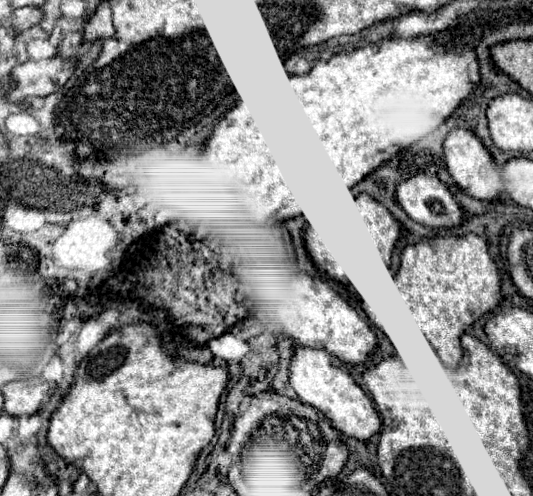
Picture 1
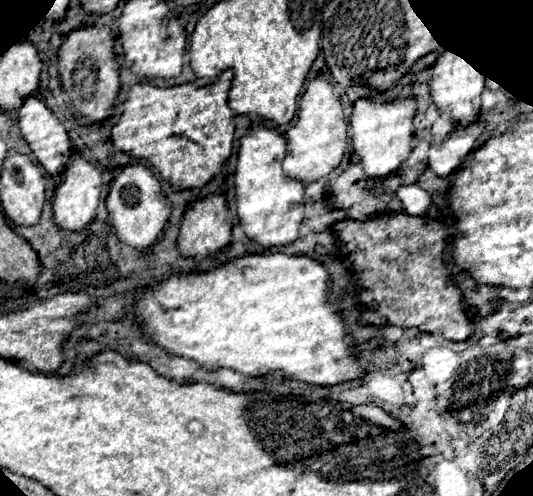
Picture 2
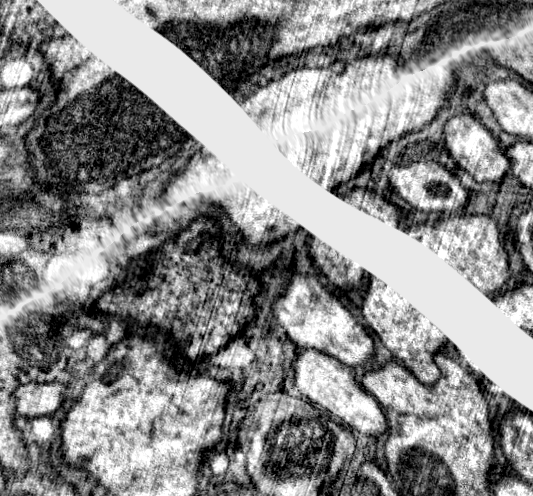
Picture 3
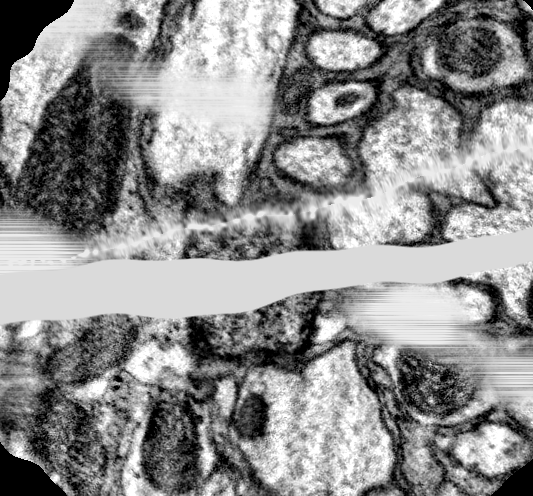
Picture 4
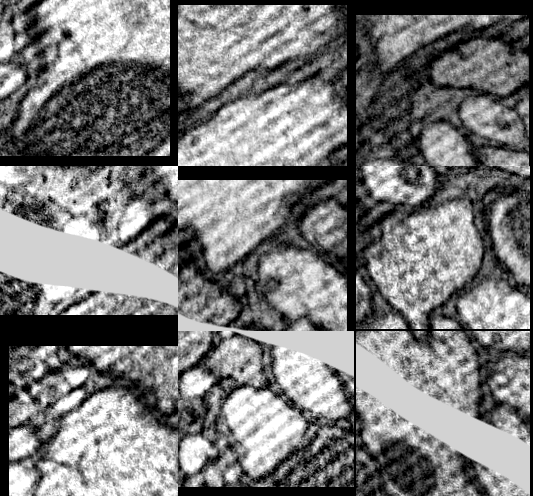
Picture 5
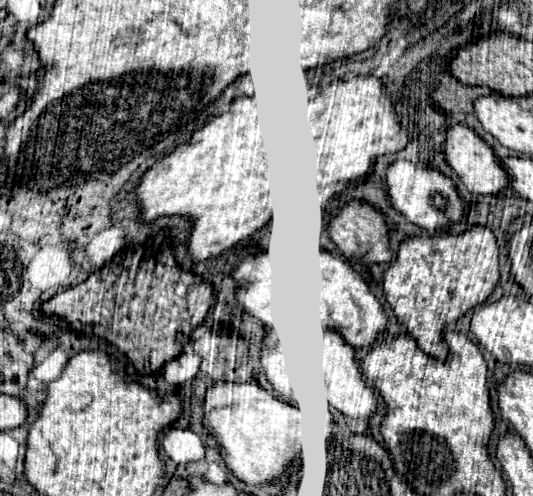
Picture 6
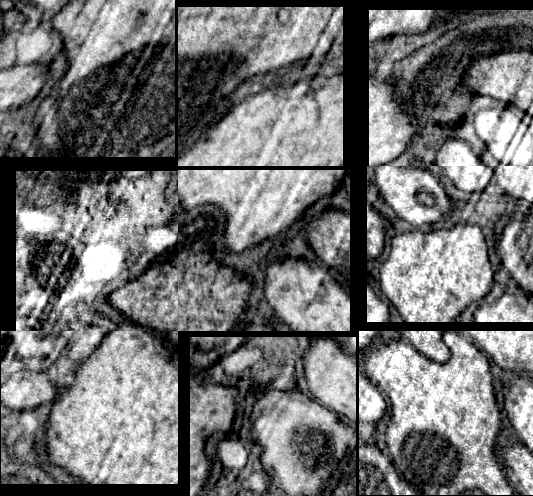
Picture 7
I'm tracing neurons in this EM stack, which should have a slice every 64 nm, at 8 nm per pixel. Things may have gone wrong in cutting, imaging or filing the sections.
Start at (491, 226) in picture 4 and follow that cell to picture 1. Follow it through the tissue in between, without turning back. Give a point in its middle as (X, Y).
(440, 445)

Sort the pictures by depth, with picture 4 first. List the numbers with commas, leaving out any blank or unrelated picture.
4, 1, 3, 7, 6, 5, 2

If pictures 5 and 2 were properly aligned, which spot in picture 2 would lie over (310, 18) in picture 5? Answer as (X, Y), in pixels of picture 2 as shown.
(82, 376)

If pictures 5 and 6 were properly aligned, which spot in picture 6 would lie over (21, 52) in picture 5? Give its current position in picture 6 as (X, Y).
(1, 84)

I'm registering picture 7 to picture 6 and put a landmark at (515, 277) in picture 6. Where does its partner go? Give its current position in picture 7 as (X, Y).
(506, 269)

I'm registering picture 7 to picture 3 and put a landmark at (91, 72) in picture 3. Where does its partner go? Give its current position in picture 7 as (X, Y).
(112, 39)

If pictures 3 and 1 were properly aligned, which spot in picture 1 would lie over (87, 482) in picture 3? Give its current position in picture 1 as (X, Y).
(64, 490)

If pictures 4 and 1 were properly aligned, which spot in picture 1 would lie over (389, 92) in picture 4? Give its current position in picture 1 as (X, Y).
(472, 236)

